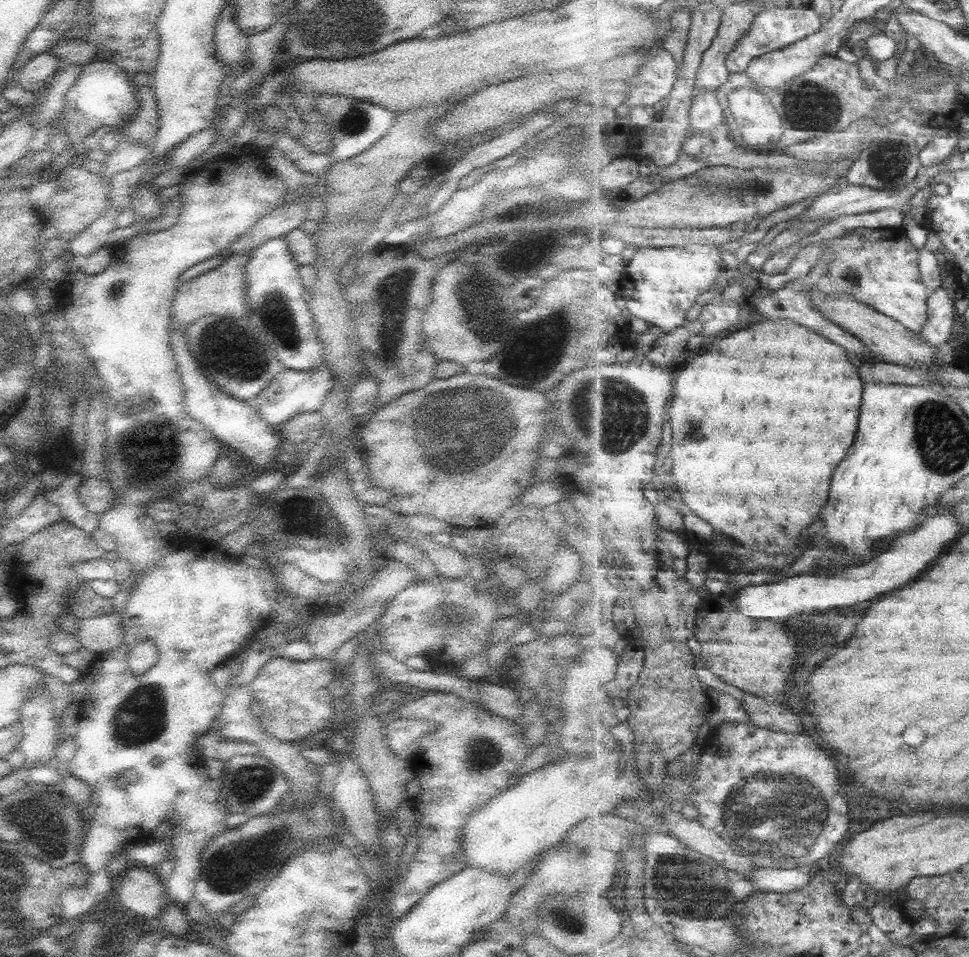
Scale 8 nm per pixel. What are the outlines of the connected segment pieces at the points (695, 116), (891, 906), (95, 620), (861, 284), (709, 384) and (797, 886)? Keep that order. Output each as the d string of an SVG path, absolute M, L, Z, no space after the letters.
M702 91L694 100L691 117L691 128L694 129L694 134L712 131L726 122L724 107L718 100L718 91Z
M903 891L890 894L869 910L873 922L894 941L906 940L916 929L915 921L906 912L908 899Z
M112 612L101 617L81 618L73 633L84 648L94 650L98 655L114 650L124 637L122 616Z
M854 228L846 236L826 242L826 246L824 246L820 255L824 255L824 253L832 254L833 262L824 281L830 289L833 289L836 293L852 296L857 302L898 319L913 332L920 333L925 330L926 322L929 322L930 318L929 299L931 298L931 293L922 277L921 264L919 262L920 250L910 240L906 229Z
M758 322L756 326L750 326L746 330L740 330L736 334L730 334L707 343L705 348L712 346L708 354L702 354L692 360L687 357L682 366L676 369L678 376L676 396L671 403L672 410L669 410L669 423L672 426L673 434L671 458L674 467L671 474L676 486L677 496L681 497L689 508L689 512L698 514L700 518L706 520L713 528L718 528L724 536L732 536L733 539L747 549L756 552L766 552L769 555L782 555L785 553L796 553L803 549L802 538L806 535L806 530L821 517L822 510L830 500L830 486L832 486L832 476L836 468L846 460L850 446L858 438L858 431L861 426L862 400L864 400L864 388L866 382L862 380L862 374L858 372L859 366L854 366L848 358L848 350L844 346L832 342L825 335L816 334L804 326L798 326L794 322Z
M762 868L752 871L752 874L744 874L752 883L757 884L764 894L778 892L790 894L805 888L810 884L814 874L804 874L806 871L797 869Z

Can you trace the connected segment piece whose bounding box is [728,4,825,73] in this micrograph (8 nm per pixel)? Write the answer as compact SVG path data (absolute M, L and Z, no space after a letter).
M795 4L788 8L768 9L761 12L752 24L750 32L746 32L738 46L728 54L728 67L732 73L743 73L750 68L757 58L764 54L782 50L808 38L812 34L817 34L825 25L825 18L809 4Z

